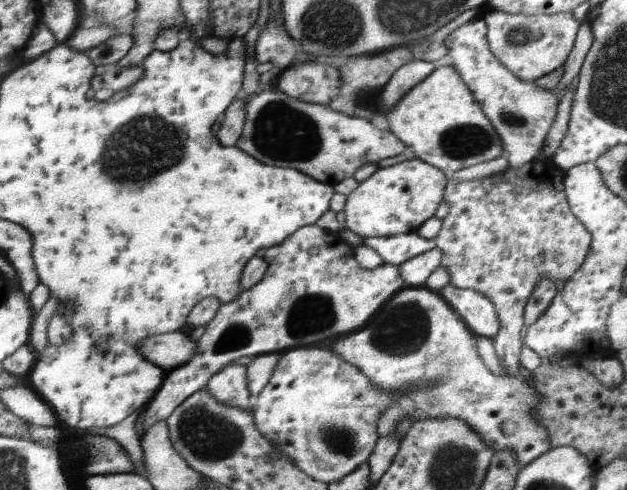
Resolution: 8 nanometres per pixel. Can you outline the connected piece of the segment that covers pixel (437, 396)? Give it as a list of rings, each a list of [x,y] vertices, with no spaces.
[[[424,285],[409,286],[396,293],[387,304],[384,304],[376,316],[361,330],[346,334],[333,340],[327,348],[339,355],[349,364],[356,366],[369,382],[382,391],[391,391],[395,396],[393,404],[378,418],[378,438],[393,435],[400,442],[405,436],[396,430],[396,424],[407,417],[412,424],[425,419],[444,419],[455,417],[464,420],[491,447],[497,451],[511,451],[519,468],[533,463],[538,456],[551,449],[550,434],[538,423],[532,412],[538,402],[538,392],[534,391],[520,376],[497,376],[490,371],[477,354],[475,333],[458,316],[439,292],[431,291]]]

